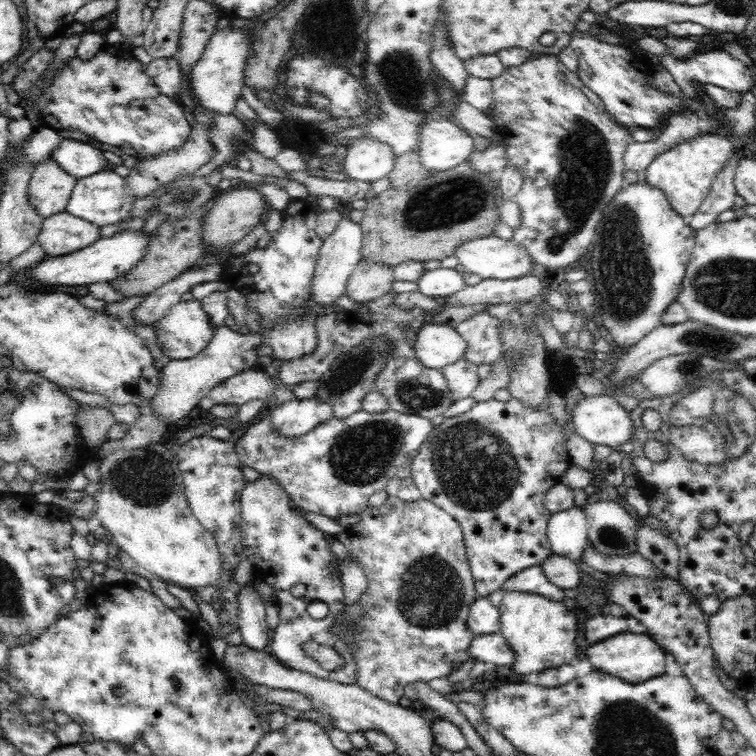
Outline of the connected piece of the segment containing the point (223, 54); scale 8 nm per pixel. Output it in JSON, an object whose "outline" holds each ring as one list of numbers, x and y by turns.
{"outline":[[254,23,248,27,242,29,230,30,228,28,215,31,208,42,204,46,203,52,200,54,200,59,192,65,190,73,188,74,189,86,191,90,191,96,196,98,197,104,208,111,221,115,235,114,234,104,236,100,240,98,240,92,242,90,242,84,244,84,244,65,246,65,247,57,251,54,250,50,250,37,248,37,248,30,250,28,256,28,258,23]]}

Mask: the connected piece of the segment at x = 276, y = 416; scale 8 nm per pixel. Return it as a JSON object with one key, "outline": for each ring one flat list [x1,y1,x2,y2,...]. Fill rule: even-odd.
{"outline":[[313,398,292,400,271,410,270,427,288,439,298,438,328,421,330,414,332,409,326,402]]}

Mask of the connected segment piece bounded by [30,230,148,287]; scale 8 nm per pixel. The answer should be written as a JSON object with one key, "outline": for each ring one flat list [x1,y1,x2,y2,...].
{"outline":[[122,231,117,235,98,239,87,248,66,254,65,256,46,255,36,265,32,265,31,278,43,285,52,286,87,286,94,282,113,282,122,277,133,265,143,257,147,248,148,235,139,231]]}

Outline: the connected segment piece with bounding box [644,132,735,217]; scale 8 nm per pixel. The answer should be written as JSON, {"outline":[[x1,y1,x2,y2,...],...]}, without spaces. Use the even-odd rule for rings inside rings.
{"outline":[[716,133,698,134,694,138,688,138,682,144,674,144,668,150,660,152,645,168,645,181,648,185,662,191,664,198,673,211,681,217,691,217,702,200,708,194,708,188,714,180,718,168,722,166,728,154,734,152,734,146,725,137]]}

